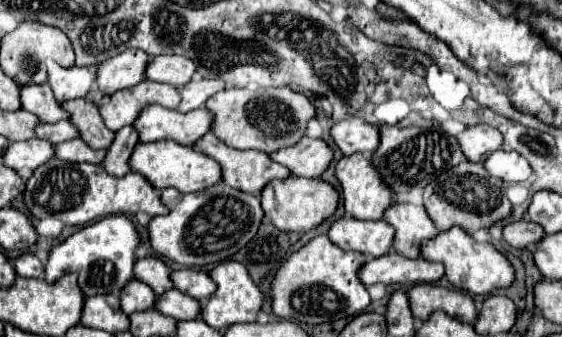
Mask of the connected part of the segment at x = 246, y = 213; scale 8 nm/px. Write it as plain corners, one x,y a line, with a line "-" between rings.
223,181
213,185
213,189
203,189
201,193
183,195
177,189
165,189
161,191
161,201
169,207
169,215
151,219
147,225
149,243
161,257
187,267
215,265
229,259
255,237
263,217
259,197
223,185

